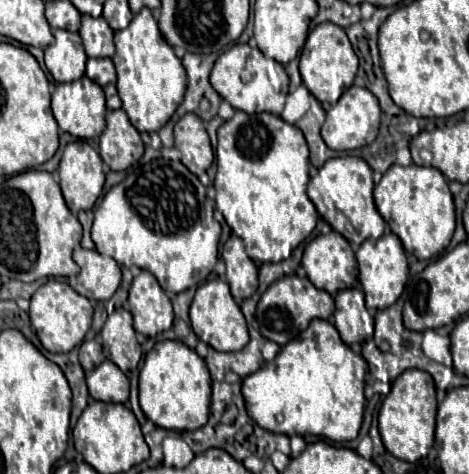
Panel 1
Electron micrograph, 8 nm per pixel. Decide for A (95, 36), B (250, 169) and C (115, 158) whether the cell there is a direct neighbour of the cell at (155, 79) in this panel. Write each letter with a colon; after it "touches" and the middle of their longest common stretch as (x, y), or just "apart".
A: touches (113, 44)
B: apart
C: touches (130, 120)

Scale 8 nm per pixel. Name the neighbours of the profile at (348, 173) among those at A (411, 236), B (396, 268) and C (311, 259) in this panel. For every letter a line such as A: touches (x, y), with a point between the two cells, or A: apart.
A: touches (376, 207)
B: touches (378, 238)
C: touches (338, 232)

